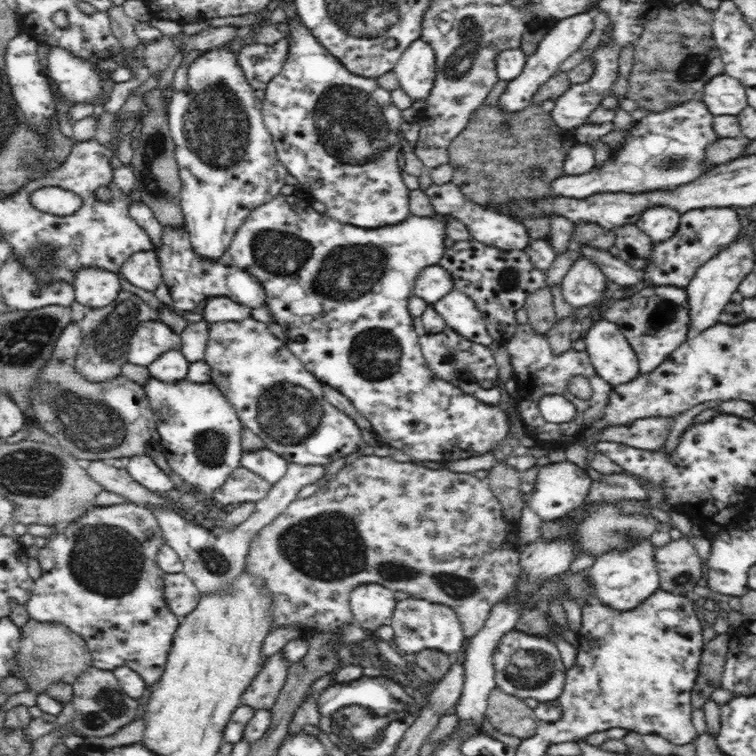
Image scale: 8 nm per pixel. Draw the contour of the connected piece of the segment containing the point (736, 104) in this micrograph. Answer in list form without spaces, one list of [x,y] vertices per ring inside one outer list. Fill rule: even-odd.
[[[724,72],[704,85],[702,101],[715,117],[737,116],[748,105],[744,85]]]

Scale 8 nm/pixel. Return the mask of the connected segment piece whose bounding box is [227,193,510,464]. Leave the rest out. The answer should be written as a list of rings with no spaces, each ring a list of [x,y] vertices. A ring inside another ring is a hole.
[[[293,195],[275,196],[270,202],[260,205],[250,211],[247,219],[238,227],[230,246],[227,248],[232,255],[232,265],[245,270],[248,274],[256,277],[264,287],[266,295],[265,305],[274,316],[276,323],[285,329],[288,339],[283,341],[288,349],[295,354],[296,358],[304,364],[304,367],[311,371],[311,374],[322,384],[334,388],[340,394],[346,396],[356,411],[373,427],[373,431],[379,436],[380,444],[393,446],[403,450],[412,459],[432,462],[454,462],[469,456],[480,456],[493,450],[501,440],[504,440],[509,433],[509,420],[498,405],[488,405],[480,400],[464,393],[460,388],[451,385],[447,381],[437,378],[424,359],[419,343],[419,336],[412,325],[413,316],[406,306],[409,298],[414,295],[415,278],[423,268],[438,264],[445,250],[444,239],[446,237],[446,222],[448,219],[443,215],[435,217],[410,215],[401,223],[386,225],[380,228],[360,228],[352,224],[344,224],[328,216],[326,212],[320,213],[313,208],[311,202]]]

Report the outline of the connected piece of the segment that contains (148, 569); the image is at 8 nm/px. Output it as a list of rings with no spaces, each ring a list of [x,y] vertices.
[[[122,503],[106,507],[92,506],[92,508],[88,508],[84,514],[72,522],[52,525],[50,536],[46,536],[46,538],[48,539],[47,543],[44,547],[40,548],[37,555],[41,566],[41,575],[39,579],[34,581],[30,600],[25,604],[28,614],[32,619],[40,622],[63,624],[70,631],[82,637],[91,652],[92,666],[99,668],[103,672],[113,671],[118,667],[131,668],[142,677],[142,680],[150,688],[155,682],[160,680],[164,668],[166,668],[167,656],[181,619],[170,611],[170,607],[168,607],[168,604],[164,600],[165,572],[158,566],[156,555],[160,550],[160,546],[167,544],[167,542],[160,530],[158,521],[156,521],[156,517],[154,517],[154,513],[146,507],[137,506],[133,503]]]

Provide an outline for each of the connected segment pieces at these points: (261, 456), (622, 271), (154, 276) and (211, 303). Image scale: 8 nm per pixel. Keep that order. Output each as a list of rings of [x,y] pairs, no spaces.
[[[270,449],[242,452],[240,465],[274,485],[286,474],[289,462]]]
[[[582,245],[579,249],[581,256],[589,258],[596,263],[600,270],[608,276],[609,282],[615,282],[627,289],[634,288],[642,280],[640,272],[628,266],[623,260],[614,257],[608,251],[596,249],[588,245]]]
[[[154,250],[135,252],[121,266],[120,271],[130,284],[148,292],[155,292],[157,286],[163,283],[162,271]]]
[[[214,296],[202,306],[203,319],[207,322],[240,322],[251,317],[251,308],[238,304],[227,296]]]

